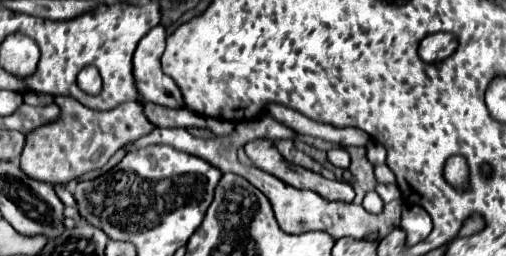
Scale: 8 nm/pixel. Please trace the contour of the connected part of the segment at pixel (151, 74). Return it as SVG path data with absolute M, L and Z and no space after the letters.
M161 24L141 38L133 56L133 76L145 102L153 102L167 108L181 108L183 94L179 86L161 70L165 38L167 34Z

